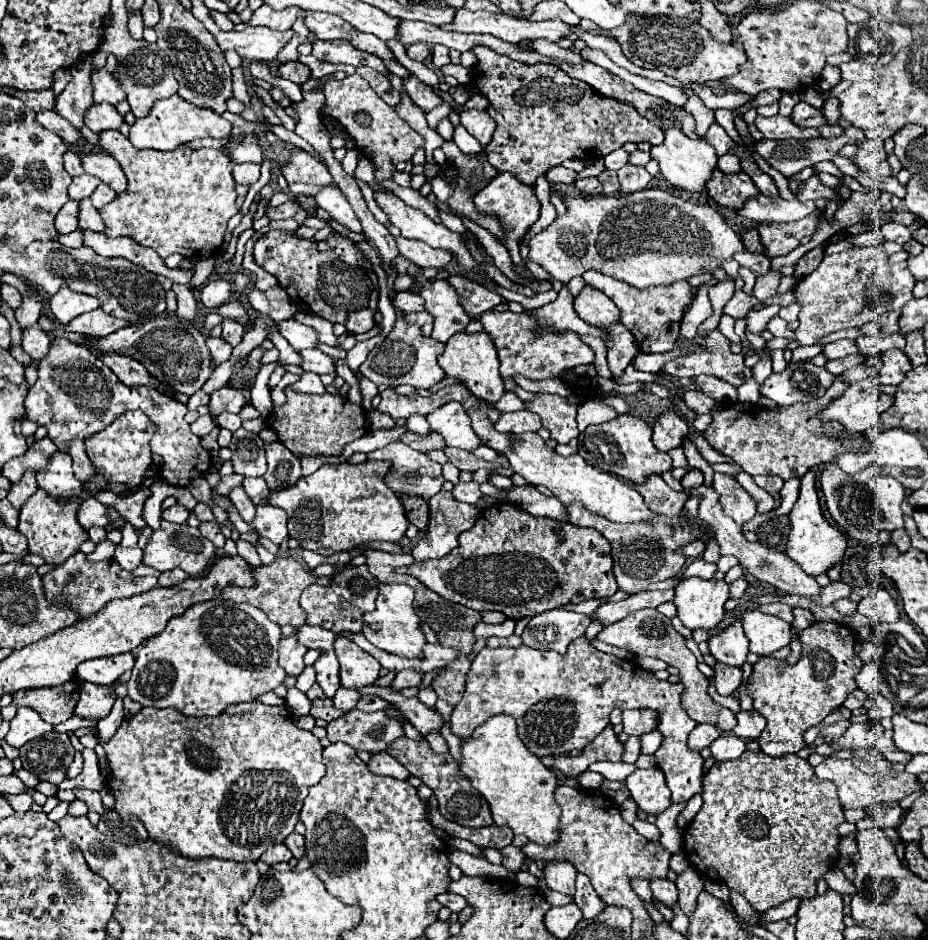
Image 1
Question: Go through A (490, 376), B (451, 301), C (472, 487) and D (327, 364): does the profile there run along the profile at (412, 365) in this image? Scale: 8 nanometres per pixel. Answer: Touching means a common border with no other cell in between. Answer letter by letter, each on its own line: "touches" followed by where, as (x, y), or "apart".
A: touches (438, 362)
B: touches (437, 339)
C: apart
D: apart

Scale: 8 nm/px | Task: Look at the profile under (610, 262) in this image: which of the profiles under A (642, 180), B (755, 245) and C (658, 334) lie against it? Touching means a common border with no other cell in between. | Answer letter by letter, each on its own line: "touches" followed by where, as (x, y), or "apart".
A: touches (632, 192)
B: touches (743, 241)
C: touches (629, 283)

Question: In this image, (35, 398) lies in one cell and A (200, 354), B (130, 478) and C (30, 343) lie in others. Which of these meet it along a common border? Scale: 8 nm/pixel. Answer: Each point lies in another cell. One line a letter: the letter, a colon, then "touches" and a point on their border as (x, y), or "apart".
A: touches (89, 348)
B: touches (106, 427)
C: touches (48, 350)

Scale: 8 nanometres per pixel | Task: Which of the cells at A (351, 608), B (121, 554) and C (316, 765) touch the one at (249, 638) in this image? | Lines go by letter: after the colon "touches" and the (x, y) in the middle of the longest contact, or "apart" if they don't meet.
A: apart
B: apart
C: touches (197, 716)

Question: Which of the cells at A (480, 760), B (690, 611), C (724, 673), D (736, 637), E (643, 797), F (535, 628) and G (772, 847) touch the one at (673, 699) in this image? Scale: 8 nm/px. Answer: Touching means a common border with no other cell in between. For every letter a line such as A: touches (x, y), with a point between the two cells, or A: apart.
A: touches (515, 728)
B: apart
C: apart
D: apart
E: touches (666, 783)
F: touches (553, 650)
G: touches (702, 782)

